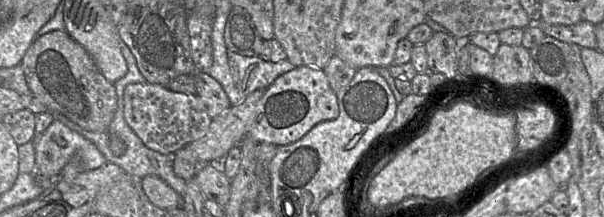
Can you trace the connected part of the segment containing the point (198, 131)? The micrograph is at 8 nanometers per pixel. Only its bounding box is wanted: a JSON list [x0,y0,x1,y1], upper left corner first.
[123,82,212,154]

